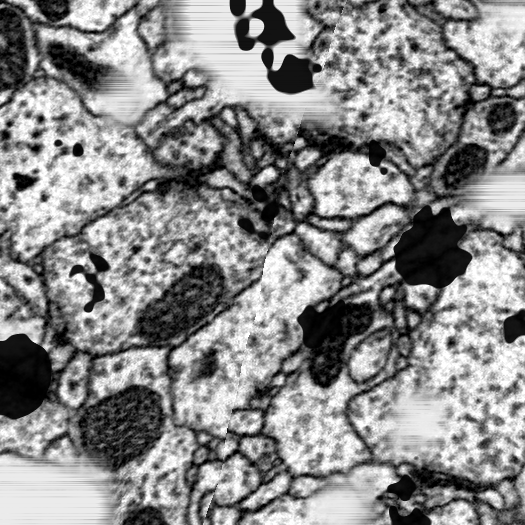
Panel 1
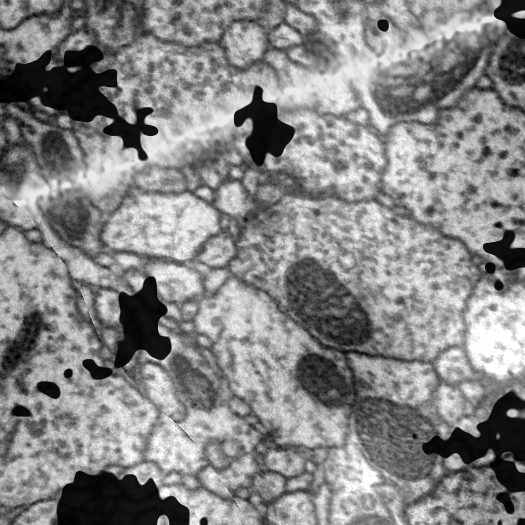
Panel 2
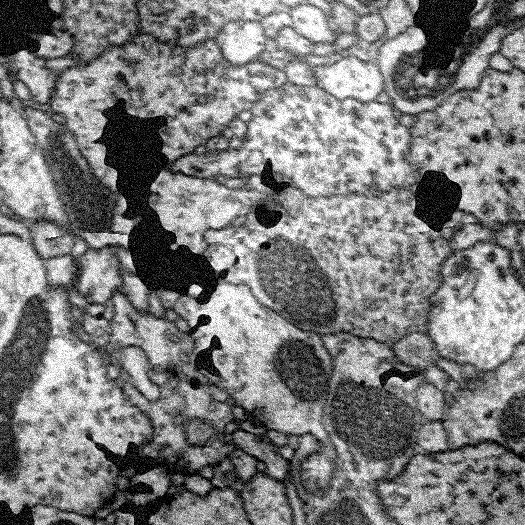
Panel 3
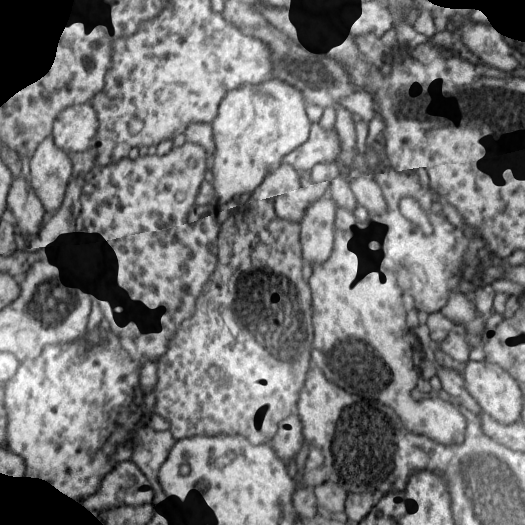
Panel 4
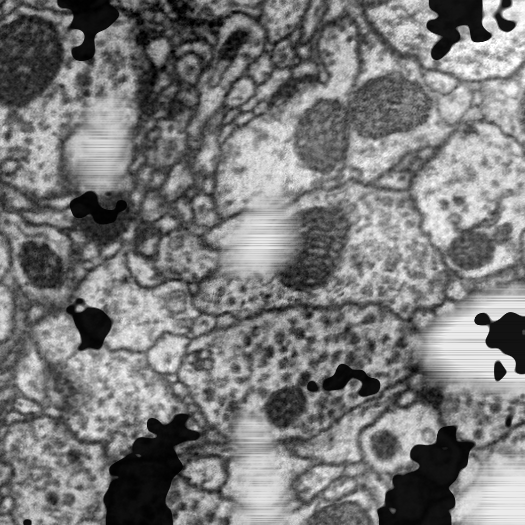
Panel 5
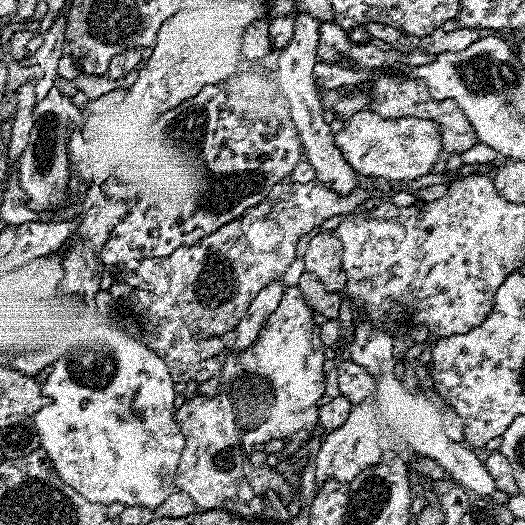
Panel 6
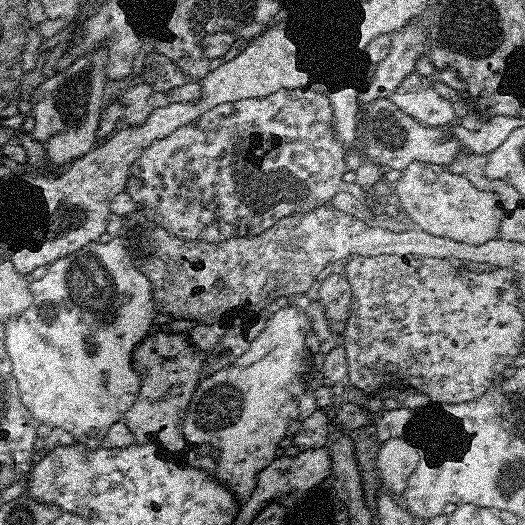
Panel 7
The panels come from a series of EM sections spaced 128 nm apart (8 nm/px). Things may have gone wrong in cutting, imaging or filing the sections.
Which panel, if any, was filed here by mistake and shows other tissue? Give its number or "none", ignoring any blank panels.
none

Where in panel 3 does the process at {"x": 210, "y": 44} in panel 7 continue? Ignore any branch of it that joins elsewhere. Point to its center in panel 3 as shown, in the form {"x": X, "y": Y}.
{"x": 369, "y": 28}

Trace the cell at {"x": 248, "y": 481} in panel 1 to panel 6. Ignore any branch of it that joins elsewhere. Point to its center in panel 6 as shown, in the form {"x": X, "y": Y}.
{"x": 328, "y": 513}

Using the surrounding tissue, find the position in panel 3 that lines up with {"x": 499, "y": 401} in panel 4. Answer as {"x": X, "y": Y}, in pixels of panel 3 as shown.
{"x": 272, "y": 524}

